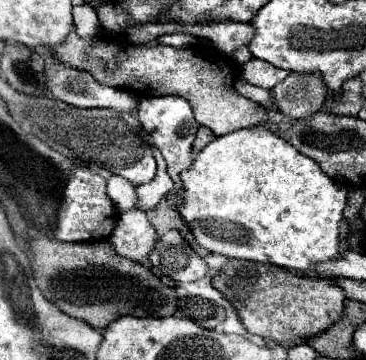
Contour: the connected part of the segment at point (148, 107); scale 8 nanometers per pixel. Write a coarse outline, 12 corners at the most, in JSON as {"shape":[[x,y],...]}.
{"shape":[[152,96],[138,120],[168,162],[174,192],[198,130],[182,96]]}

